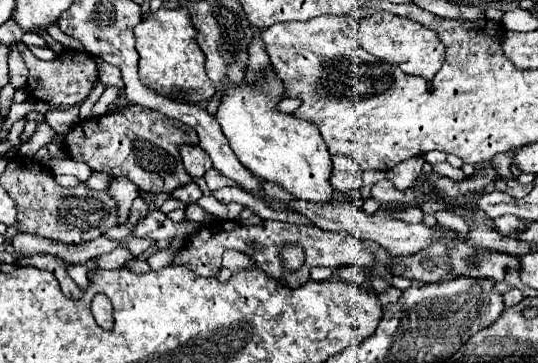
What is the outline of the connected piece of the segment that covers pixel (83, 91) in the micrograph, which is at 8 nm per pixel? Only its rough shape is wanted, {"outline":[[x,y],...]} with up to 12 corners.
{"outline":[[23,43],[27,89],[39,101],[79,105],[97,83],[89,53],[41,61]]}

